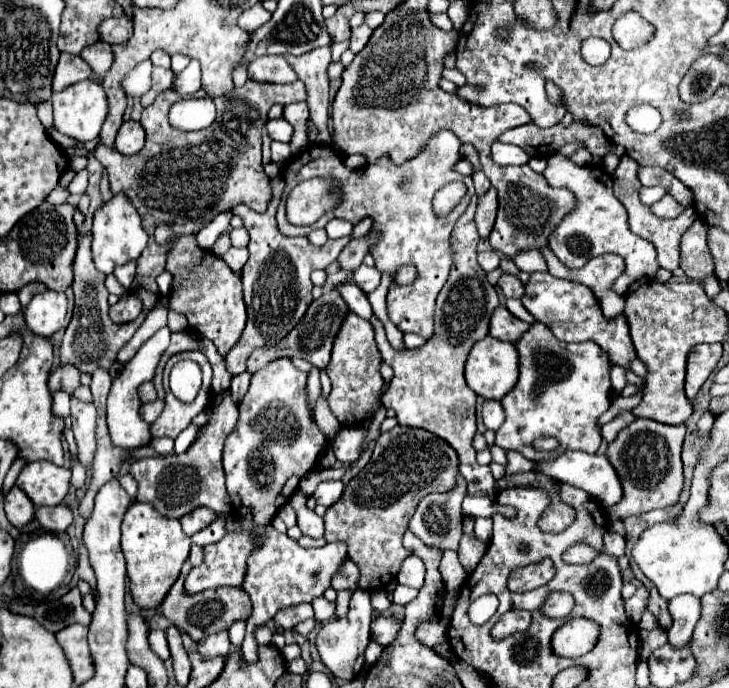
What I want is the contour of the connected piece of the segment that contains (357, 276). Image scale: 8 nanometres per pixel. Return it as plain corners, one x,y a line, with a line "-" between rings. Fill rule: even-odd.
360,266
356,272
354,272
354,282
366,292
370,294
378,284
380,284
380,272
376,268
368,268
368,266

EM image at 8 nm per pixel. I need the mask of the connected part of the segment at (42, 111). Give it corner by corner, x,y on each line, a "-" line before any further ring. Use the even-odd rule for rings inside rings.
42,102
42,104
38,104
38,118
42,120
42,124
46,126
46,128
50,128
50,130
54,130
54,120
52,120
52,104
50,102

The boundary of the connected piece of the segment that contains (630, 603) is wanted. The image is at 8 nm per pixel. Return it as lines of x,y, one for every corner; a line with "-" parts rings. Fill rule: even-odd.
643,585
637,588
635,594
628,600
624,601
624,608
628,618
634,623
639,623
644,610
647,607
649,592

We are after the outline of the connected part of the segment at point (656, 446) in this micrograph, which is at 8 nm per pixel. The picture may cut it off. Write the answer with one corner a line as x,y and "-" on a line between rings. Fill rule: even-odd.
636,418
632,424
622,428
616,436
614,442
608,444
606,458
614,466
622,488
624,496
622,500
612,508
612,514
616,518
610,520
620,520
632,514
644,514
654,508
666,508
678,502
680,492
682,492
682,460
680,460
680,450
682,450
682,440
684,440
684,426
666,426
654,420
646,418

